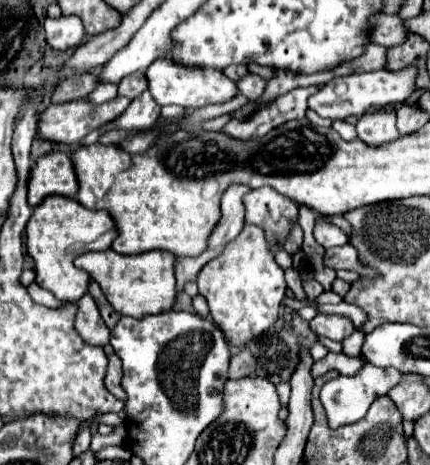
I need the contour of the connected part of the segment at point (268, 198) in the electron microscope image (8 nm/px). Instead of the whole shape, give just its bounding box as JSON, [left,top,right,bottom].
[243,187,297,253]

